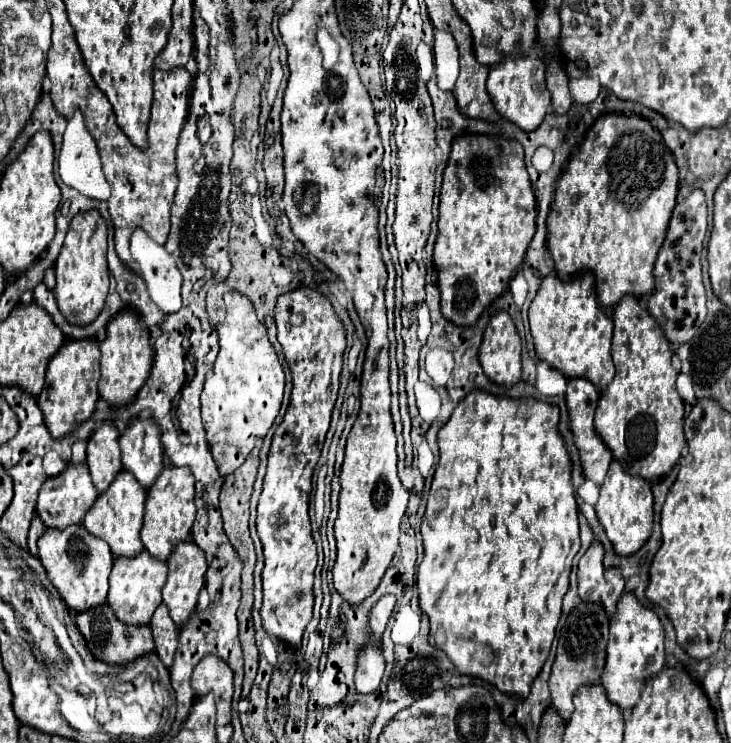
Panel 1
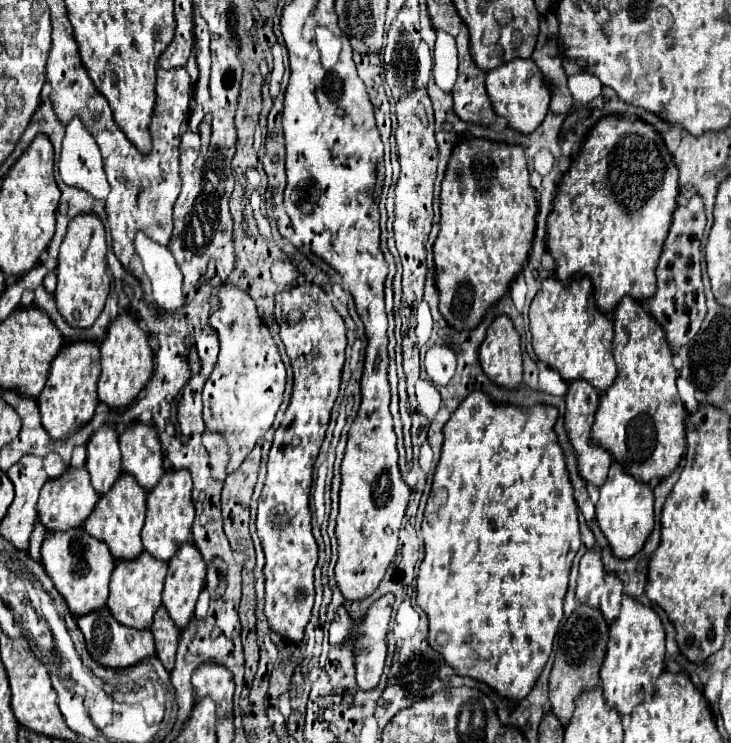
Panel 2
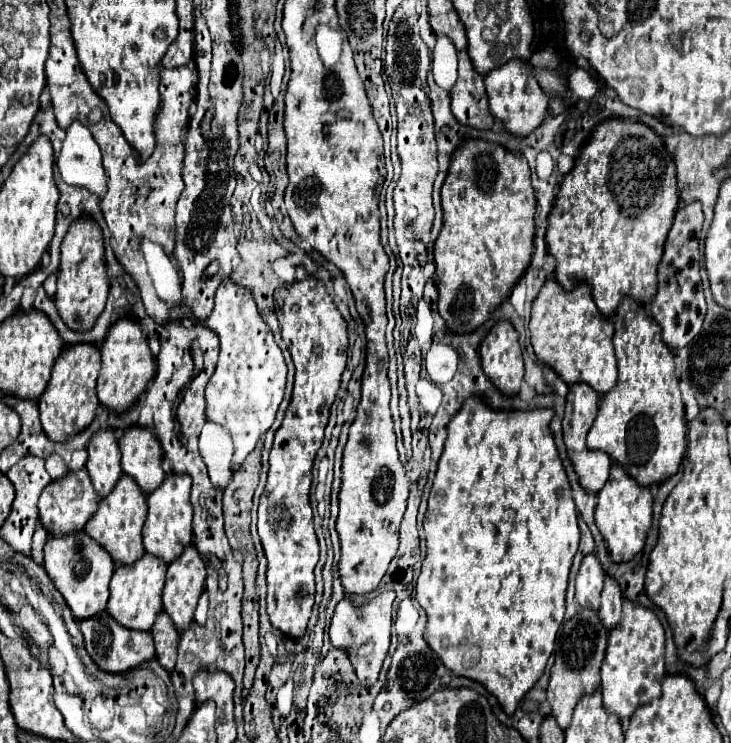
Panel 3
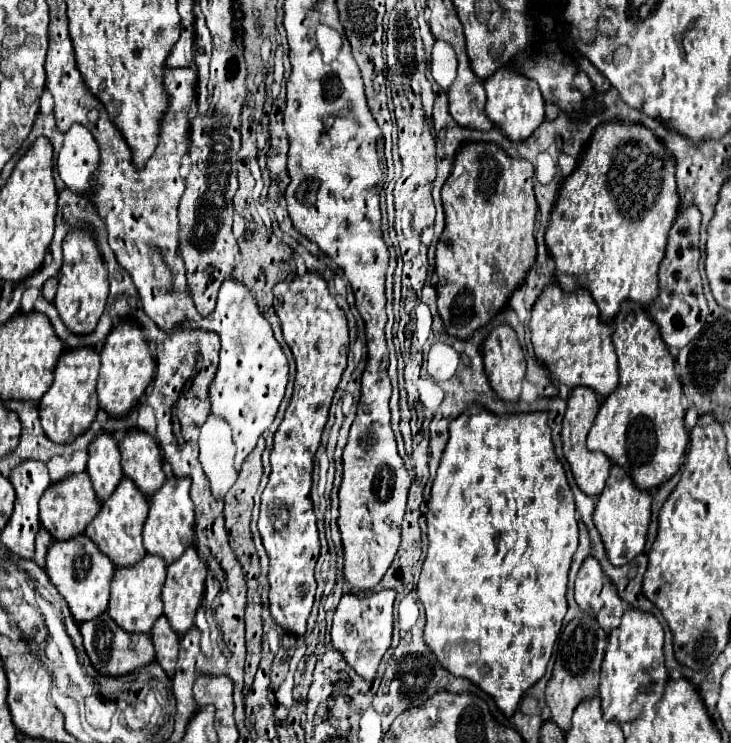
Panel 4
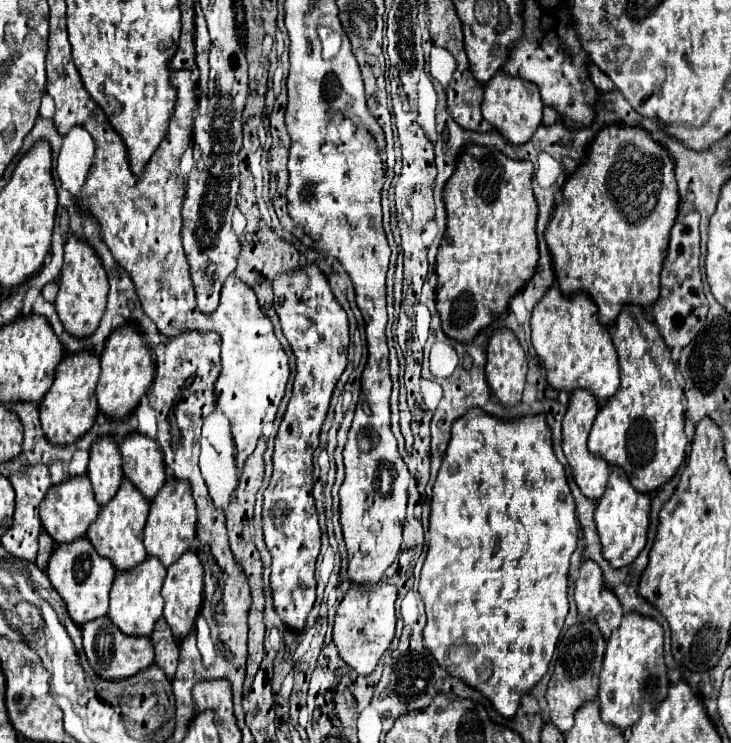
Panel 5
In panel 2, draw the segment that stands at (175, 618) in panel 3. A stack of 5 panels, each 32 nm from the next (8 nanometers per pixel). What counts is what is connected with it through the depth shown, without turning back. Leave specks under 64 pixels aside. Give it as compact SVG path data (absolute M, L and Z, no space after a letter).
M192 542L180 544L178 552L168 562L168 576L162 590L162 602L178 628L184 628L194 616L204 578L206 562L200 550Z

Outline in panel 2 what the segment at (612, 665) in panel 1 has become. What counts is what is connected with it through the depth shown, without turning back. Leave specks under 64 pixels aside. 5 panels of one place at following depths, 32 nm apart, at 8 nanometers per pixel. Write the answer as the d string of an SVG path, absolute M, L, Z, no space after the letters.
M622 596L620 616L610 626L608 652L602 666L602 690L606 702L620 714L632 712L644 692L652 688L652 680L664 670L664 628L658 614L652 608L642 606L632 600L632 596Z

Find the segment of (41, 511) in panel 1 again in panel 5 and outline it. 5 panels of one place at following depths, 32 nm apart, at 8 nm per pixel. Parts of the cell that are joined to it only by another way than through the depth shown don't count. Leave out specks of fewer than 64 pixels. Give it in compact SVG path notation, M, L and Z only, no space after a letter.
M86 474L82 476L72 476L66 482L52 486L42 504L40 504L40 518L42 518L42 526L44 530L54 538L54 542L64 544L64 542L72 542L72 538L80 538L86 534L88 524L92 524L92 520L96 520L100 512L100 504L94 500L94 492L92 492L92 484L88 480Z

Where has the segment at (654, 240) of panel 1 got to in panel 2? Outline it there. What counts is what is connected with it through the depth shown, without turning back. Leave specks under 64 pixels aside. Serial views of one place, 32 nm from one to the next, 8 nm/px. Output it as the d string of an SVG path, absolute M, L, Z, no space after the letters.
M604 116L602 120L596 122L596 126L588 132L588 138L584 140L578 156L572 158L572 164L570 168L566 170L566 174L562 176L560 184L558 184L558 194L554 198L554 208L548 216L548 234L546 234L546 244L548 244L548 250L550 254L554 256L556 260L556 278L562 280L562 284L568 284L568 278L576 276L576 274L582 274L582 276L590 276L592 282L594 282L594 298L596 298L596 304L602 312L610 312L614 310L614 306L620 302L622 296L632 296L636 300L642 300L642 298L650 298L654 292L656 292L656 276L654 276L654 270L656 270L656 260L660 256L660 248L666 240L666 234L668 234L668 228L670 228L670 222L672 222L672 212L676 208L676 196L678 196L678 172L676 172L676 164L662 140L662 136L648 124L648 122L642 122L642 120L626 120L622 116Z

